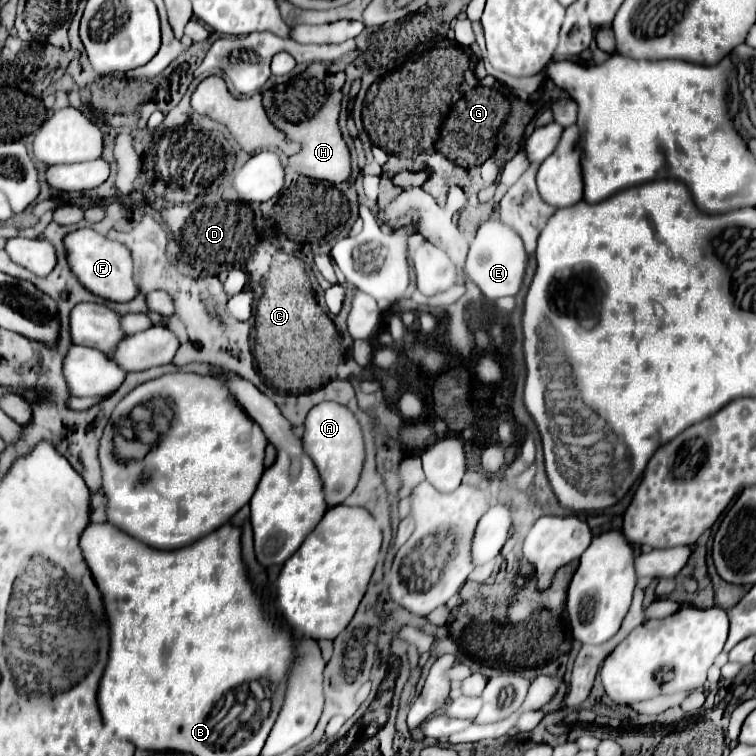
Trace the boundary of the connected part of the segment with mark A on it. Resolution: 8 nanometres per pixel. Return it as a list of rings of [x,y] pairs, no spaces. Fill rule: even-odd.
[[[333,401],[315,405],[309,411],[303,427],[305,427],[303,437],[301,437],[303,449],[313,459],[313,463],[321,475],[327,505],[335,507],[347,499],[347,495],[355,489],[355,485],[359,481],[359,473],[363,467],[363,459],[365,459],[361,427],[347,407],[333,403]]]

